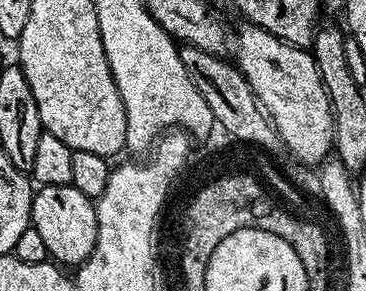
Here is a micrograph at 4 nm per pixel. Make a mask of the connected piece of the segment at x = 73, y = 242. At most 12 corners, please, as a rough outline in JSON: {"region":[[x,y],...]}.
{"region":[[70,185],[32,194],[31,226],[61,266],[98,239],[93,198]]}

